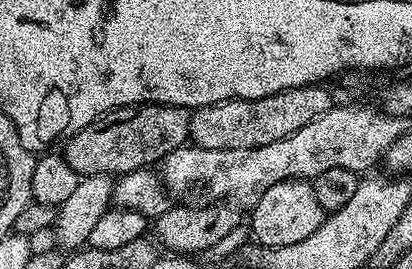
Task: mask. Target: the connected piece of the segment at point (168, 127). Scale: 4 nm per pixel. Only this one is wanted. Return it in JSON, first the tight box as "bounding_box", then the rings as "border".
{"bounding_box":[64,103,191,177],"border":[[[137,103],[131,107],[118,107],[92,121],[84,129],[65,140],[64,154],[68,165],[83,175],[117,177],[132,173],[141,167],[153,168],[161,164],[172,149],[187,146],[190,138],[191,112],[185,107],[163,103]]]}

